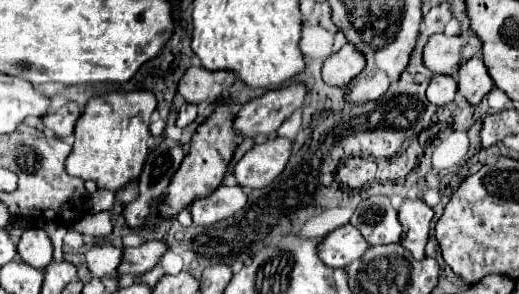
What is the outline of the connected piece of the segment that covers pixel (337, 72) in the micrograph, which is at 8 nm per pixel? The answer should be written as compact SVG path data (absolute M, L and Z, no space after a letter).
M346 44L342 50L324 60L322 80L330 86L344 88L352 78L356 78L364 70L364 66L366 66L364 54L352 44Z

